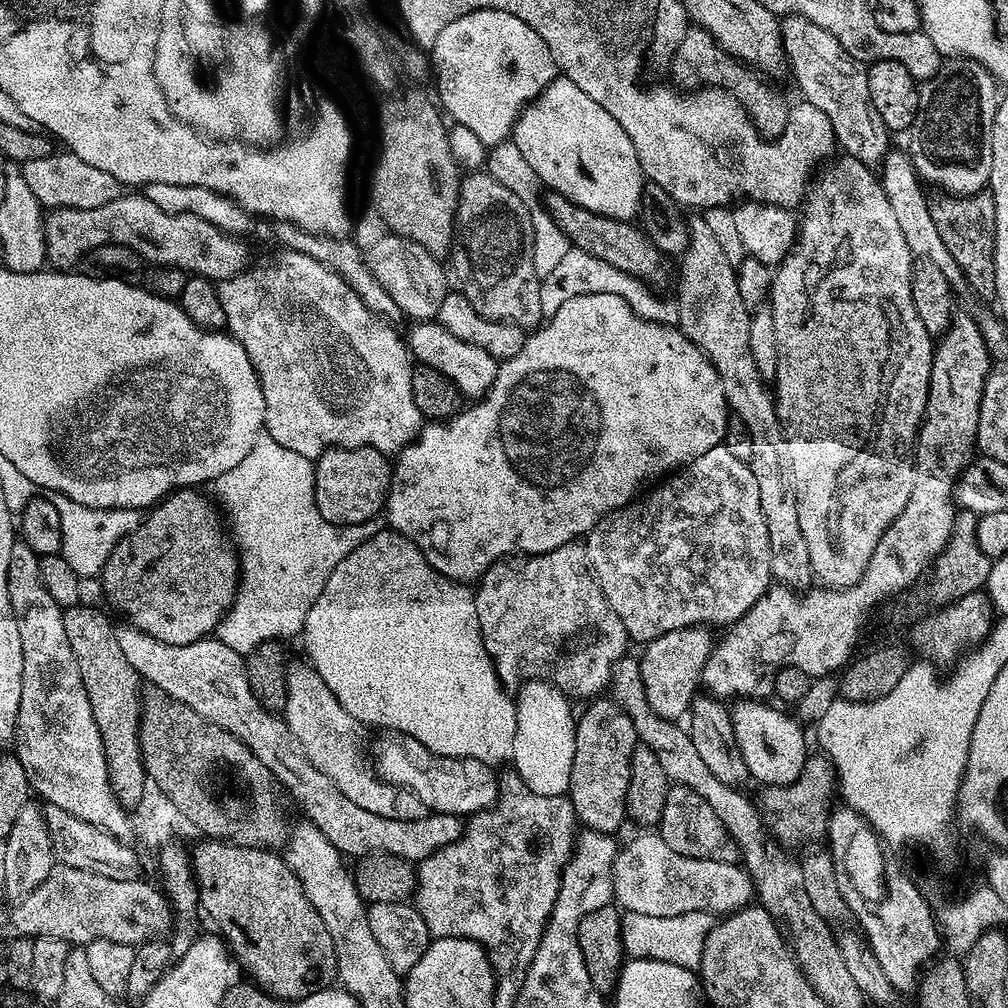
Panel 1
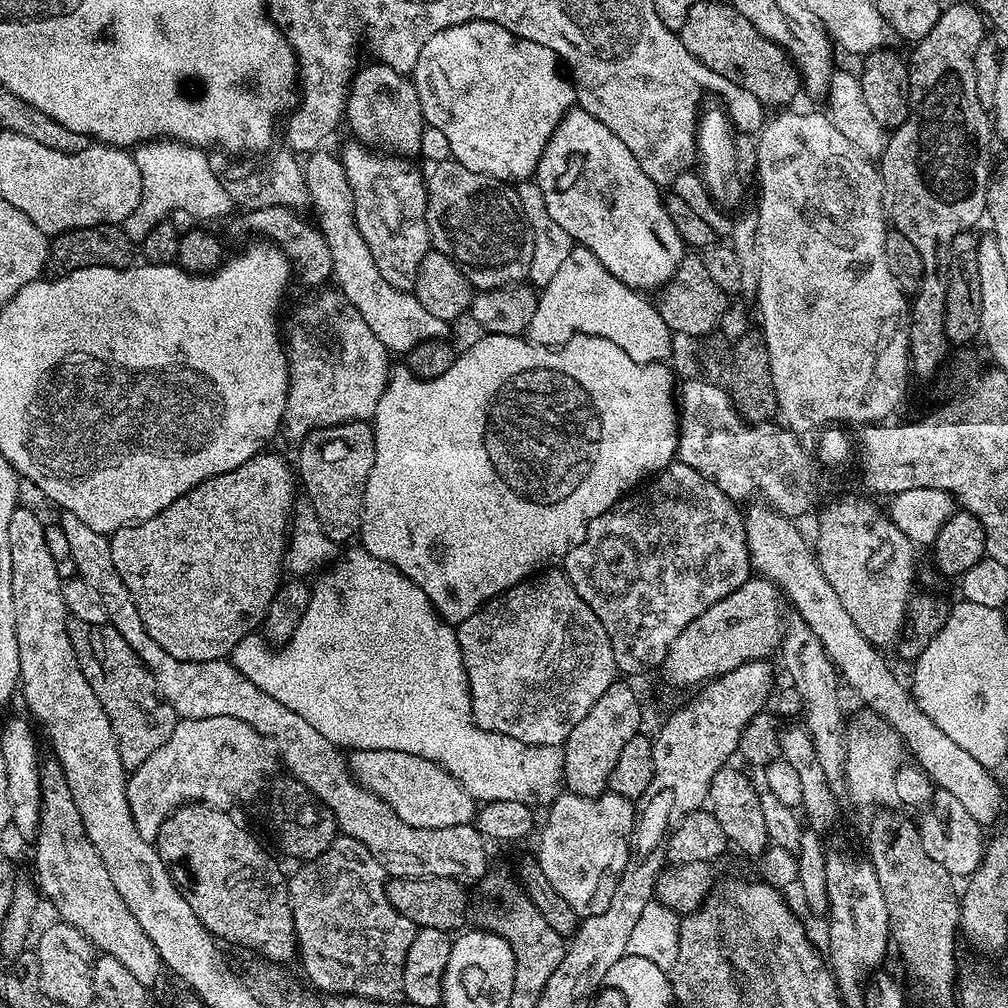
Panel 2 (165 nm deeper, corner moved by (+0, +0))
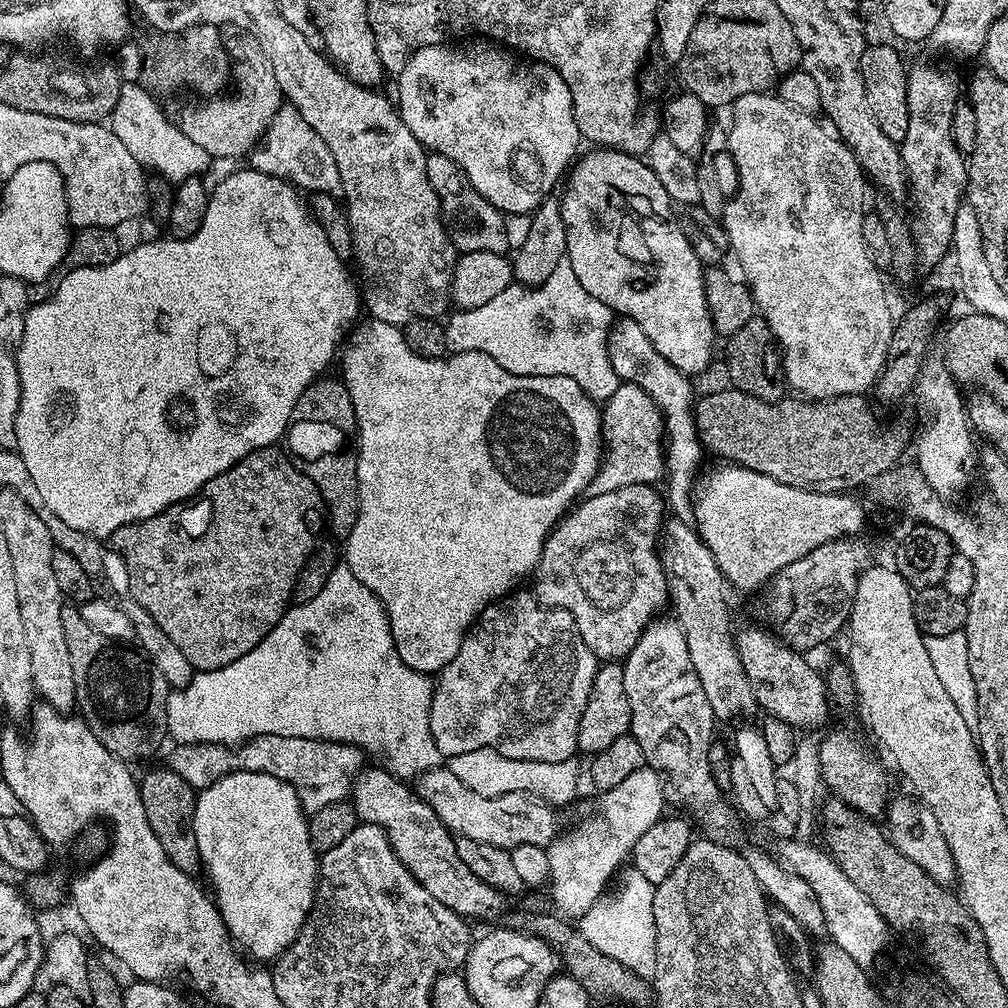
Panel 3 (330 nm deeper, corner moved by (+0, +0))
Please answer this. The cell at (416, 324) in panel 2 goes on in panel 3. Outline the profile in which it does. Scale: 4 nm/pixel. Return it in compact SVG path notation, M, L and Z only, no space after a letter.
M281 106L278 109L262 142L252 149L250 164L257 172L267 176L287 178L297 189L305 193L308 191L308 194L340 192L338 162L334 162L330 146L318 138L314 126L310 126L310 122L306 122L306 118L302 118L302 114L298 114L298 110L291 106Z

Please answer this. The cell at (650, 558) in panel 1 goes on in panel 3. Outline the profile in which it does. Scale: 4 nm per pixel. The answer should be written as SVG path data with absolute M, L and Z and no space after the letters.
M631 484L630 486L622 486L618 490L606 490L606 494L588 496L581 499L564 516L560 523L553 528L548 536L548 541L544 543L540 560L536 563L534 579L531 581L531 584L533 584L530 584L531 591L541 604L547 604L549 608L561 608L571 614L578 626L578 634L582 634L582 642L586 642L586 646L590 646L590 650L596 655L597 661L623 661L630 654L630 650L634 650L634 646L638 642L640 635L644 633L645 628L652 623L657 614L663 613L660 611L663 610L664 606L666 608L666 605L669 603L667 579L664 577L663 566L658 551L658 537L661 535L662 521L666 516L666 513L664 514L666 500L661 493L659 496L655 492L656 490L651 484Z

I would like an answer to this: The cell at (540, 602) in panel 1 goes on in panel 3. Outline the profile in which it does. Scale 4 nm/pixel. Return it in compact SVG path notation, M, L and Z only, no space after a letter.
M513 591L500 600L494 601L464 634L462 646L458 646L458 654L438 674L438 683L432 693L432 705L428 711L426 727L432 731L432 740L442 755L455 758L458 754L466 754L483 748L493 748L498 754L515 760L529 760L530 762L562 762L573 759L577 755L576 735L578 722L582 722L582 710L586 710L586 698L590 698L590 690L594 682L594 674L598 667L596 655L582 642L582 634L578 634L578 626L574 618L561 608L549 608L541 604L531 591Z

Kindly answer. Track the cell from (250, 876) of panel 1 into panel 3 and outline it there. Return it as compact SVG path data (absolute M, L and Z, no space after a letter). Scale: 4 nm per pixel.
M152 768L143 777L139 777L142 806L146 806L146 818L150 822L150 830L158 834L158 842L162 842L162 850L178 866L178 870L189 874L195 873L200 864L198 846L192 829L192 815L196 805L197 789L191 788L177 772L164 768Z

